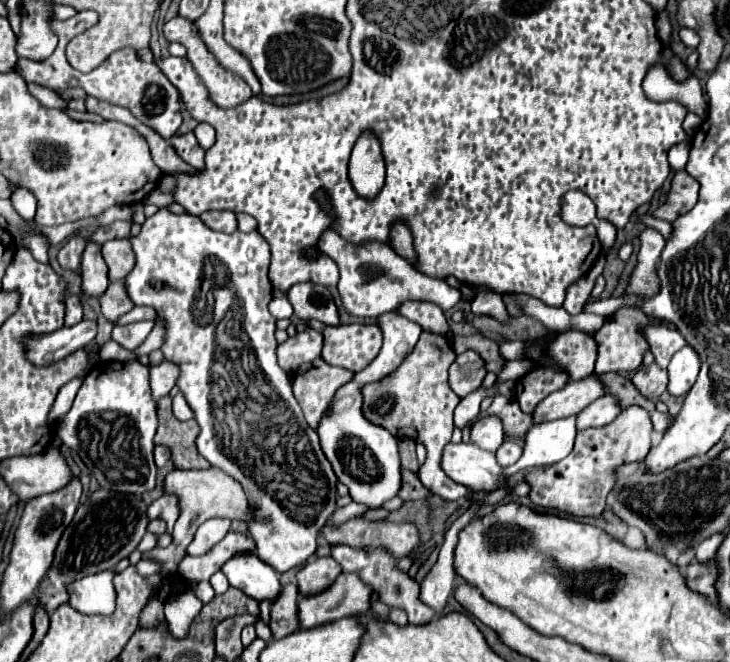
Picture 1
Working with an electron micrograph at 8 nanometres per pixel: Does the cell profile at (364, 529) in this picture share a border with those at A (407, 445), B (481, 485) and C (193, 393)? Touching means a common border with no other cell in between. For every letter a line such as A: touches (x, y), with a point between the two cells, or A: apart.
A: apart
B: apart
C: touches (321, 530)

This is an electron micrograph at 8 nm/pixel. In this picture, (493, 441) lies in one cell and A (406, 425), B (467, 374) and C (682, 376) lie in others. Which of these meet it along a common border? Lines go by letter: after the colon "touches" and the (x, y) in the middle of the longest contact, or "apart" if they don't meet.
A: apart
B: apart
C: apart

